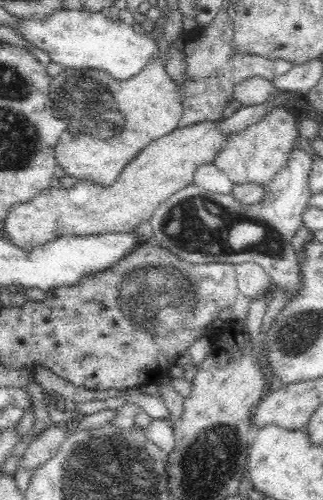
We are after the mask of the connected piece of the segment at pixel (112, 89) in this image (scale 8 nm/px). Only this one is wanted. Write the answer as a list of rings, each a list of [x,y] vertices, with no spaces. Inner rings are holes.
[[[159,50],[138,74],[126,80],[116,80],[108,72],[101,70],[63,69],[62,74],[58,73],[52,80],[49,95],[53,115],[68,123],[68,128],[60,135],[56,144],[56,164],[63,168],[66,175],[75,176],[78,180],[91,180],[104,186],[110,186],[124,166],[134,160],[153,140],[178,128],[183,115],[178,88],[162,63]]]

